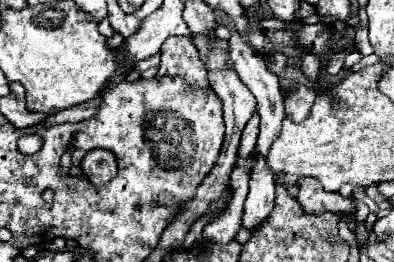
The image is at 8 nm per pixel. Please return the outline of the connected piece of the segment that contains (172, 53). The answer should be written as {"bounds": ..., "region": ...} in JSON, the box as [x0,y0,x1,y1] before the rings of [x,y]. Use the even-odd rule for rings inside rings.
{"bounds":[154,35,212,89],"region":[[[192,35],[170,37],[160,49],[160,57],[162,61],[154,79],[178,75],[188,81],[192,89],[212,89],[208,87],[208,71],[192,41]]]}

